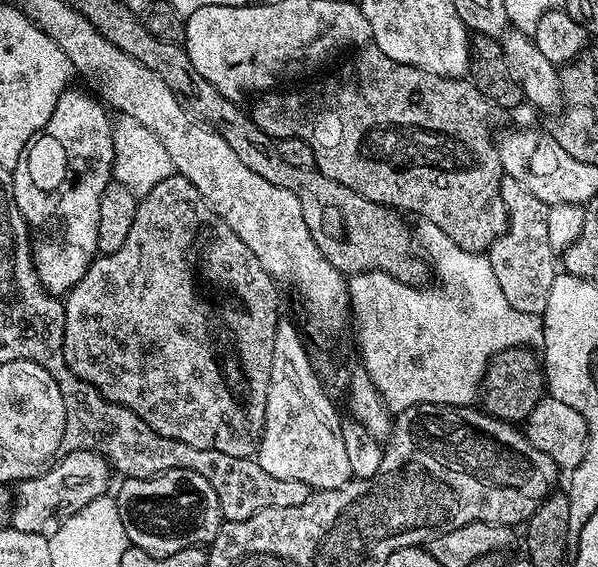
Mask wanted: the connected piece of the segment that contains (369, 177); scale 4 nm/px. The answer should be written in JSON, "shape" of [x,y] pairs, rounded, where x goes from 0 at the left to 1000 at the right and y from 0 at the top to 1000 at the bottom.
{"shape":[[[624,81],[604,83],[587,99],[592,101],[580,113],[569,115],[554,134],[545,134],[540,141],[515,150],[513,155],[498,155],[493,162],[453,159],[436,164],[426,175],[431,178],[426,180],[425,192],[421,189],[416,192],[415,203],[428,215],[433,229],[448,236],[452,245],[460,250],[490,240],[515,250],[515,257],[522,257],[525,295],[548,314],[582,328],[590,339],[615,349],[622,356],[640,360],[645,367],[661,369],[672,377],[694,374],[696,383],[727,393],[764,434],[779,443],[811,446],[823,434],[823,427],[829,427],[829,420],[836,420],[836,413],[843,413],[849,392],[849,377],[839,347],[839,312],[843,305],[839,287],[833,277],[833,256],[824,245],[819,249],[819,219],[813,210],[818,208],[819,198],[823,199],[823,190],[813,171],[793,157],[793,150],[784,139],[751,141],[741,134],[702,123],[696,116],[656,109],[656,102],[649,102],[634,85]]]}

